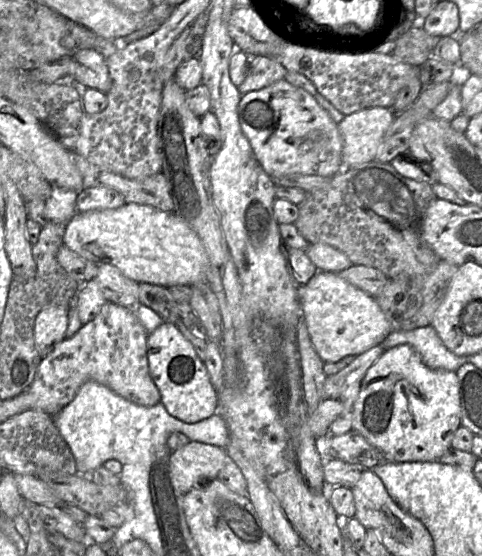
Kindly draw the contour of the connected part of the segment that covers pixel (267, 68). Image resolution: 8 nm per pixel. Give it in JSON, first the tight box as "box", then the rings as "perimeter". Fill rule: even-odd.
{"box":[238,56,287,94],"perimeter":[[[250,56],[250,68],[238,86],[241,94],[259,90],[284,79],[287,70],[278,61],[266,56]]]}

